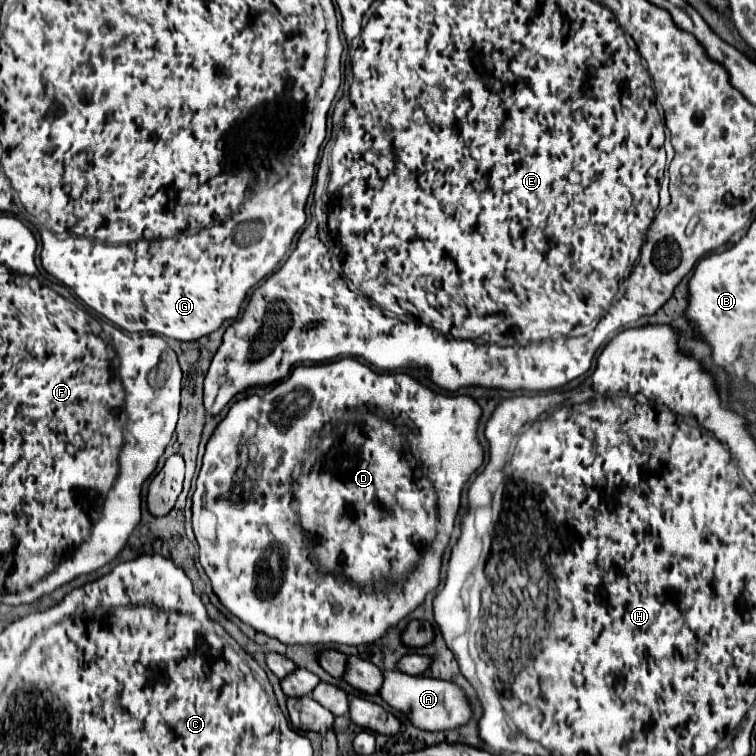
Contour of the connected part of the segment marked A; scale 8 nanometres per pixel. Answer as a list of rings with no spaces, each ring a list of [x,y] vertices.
[[[384,671],[384,681],[378,695],[396,711],[404,713],[410,723],[424,731],[444,731],[464,725],[470,719],[470,705],[462,689],[450,681],[440,681],[422,675],[406,675],[400,671]]]

